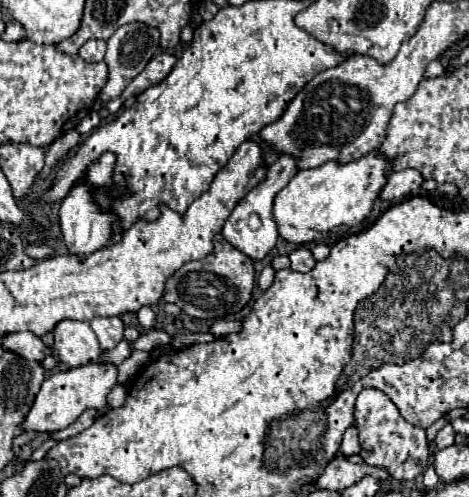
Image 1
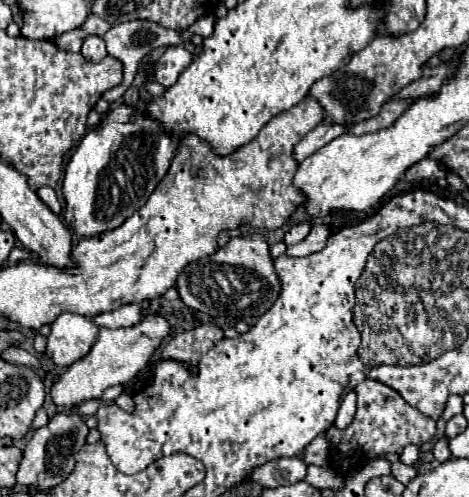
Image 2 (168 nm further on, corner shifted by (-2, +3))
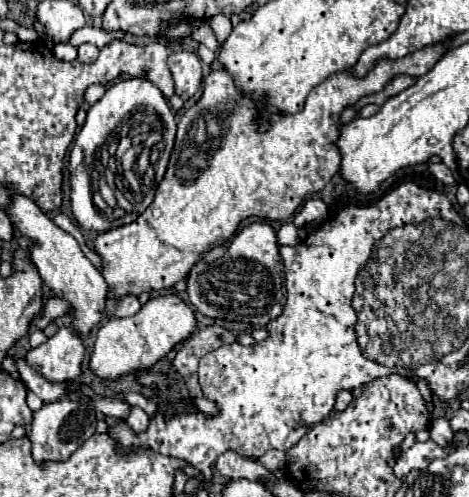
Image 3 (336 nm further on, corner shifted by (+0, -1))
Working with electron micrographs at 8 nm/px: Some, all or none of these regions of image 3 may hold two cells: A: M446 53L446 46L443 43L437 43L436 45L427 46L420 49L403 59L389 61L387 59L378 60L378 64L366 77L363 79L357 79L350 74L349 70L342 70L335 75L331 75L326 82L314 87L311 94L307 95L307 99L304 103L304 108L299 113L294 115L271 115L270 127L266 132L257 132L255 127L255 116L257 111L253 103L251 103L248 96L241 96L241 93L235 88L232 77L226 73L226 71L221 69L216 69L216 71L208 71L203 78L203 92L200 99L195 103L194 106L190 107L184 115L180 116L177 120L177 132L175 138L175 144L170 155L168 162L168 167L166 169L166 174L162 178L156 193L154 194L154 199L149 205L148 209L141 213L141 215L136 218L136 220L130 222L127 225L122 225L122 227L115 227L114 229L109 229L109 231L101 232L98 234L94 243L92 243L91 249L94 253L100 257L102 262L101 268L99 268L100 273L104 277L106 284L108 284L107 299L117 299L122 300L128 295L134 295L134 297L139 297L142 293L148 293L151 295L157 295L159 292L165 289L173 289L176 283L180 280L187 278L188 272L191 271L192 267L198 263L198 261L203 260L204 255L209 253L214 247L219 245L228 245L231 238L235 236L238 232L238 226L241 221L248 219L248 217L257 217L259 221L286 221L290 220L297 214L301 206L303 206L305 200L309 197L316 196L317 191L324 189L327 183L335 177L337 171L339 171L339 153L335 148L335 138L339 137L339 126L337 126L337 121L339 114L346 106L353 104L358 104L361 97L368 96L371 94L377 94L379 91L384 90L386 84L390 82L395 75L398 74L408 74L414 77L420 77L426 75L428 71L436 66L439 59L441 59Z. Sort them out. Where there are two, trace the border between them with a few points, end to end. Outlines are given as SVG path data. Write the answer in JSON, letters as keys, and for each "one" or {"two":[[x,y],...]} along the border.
{"A":"one"}

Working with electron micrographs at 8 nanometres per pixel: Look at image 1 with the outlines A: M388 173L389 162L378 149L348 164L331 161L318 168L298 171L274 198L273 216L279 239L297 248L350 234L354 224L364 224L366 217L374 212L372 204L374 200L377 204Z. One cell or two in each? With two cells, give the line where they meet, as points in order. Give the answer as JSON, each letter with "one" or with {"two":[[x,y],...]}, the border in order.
{"A":"one"}

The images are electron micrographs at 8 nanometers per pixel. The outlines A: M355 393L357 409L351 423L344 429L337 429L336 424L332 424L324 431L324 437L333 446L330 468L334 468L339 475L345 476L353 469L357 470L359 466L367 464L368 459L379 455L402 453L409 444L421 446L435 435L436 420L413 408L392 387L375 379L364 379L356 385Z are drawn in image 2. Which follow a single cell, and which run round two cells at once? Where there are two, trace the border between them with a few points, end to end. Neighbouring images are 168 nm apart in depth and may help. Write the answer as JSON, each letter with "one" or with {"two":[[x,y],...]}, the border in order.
{"A":"one"}

